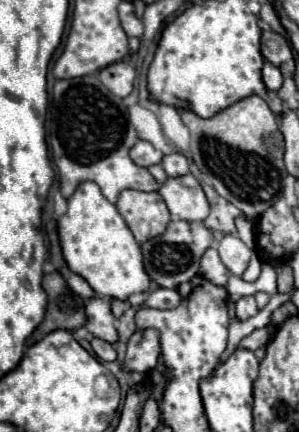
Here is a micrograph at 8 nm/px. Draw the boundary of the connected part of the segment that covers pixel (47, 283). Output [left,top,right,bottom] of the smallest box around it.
[31,273,85,343]

